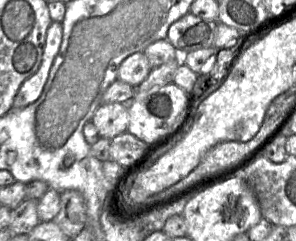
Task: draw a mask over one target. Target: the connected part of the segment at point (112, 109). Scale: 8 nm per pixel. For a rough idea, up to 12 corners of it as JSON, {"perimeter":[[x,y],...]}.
{"perimeter":[[102,103],[91,121],[111,140],[128,130],[127,104]]}

